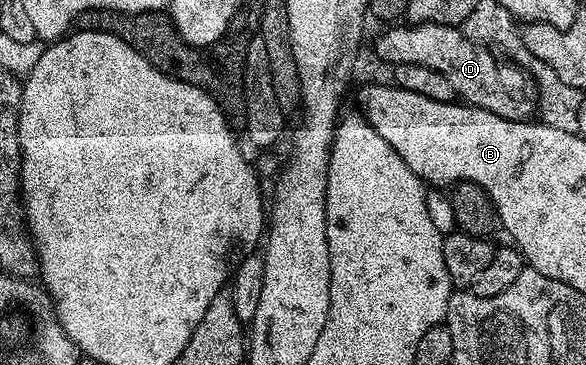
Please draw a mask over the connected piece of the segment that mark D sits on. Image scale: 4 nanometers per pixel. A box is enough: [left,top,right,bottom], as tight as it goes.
[376,21,540,121]

